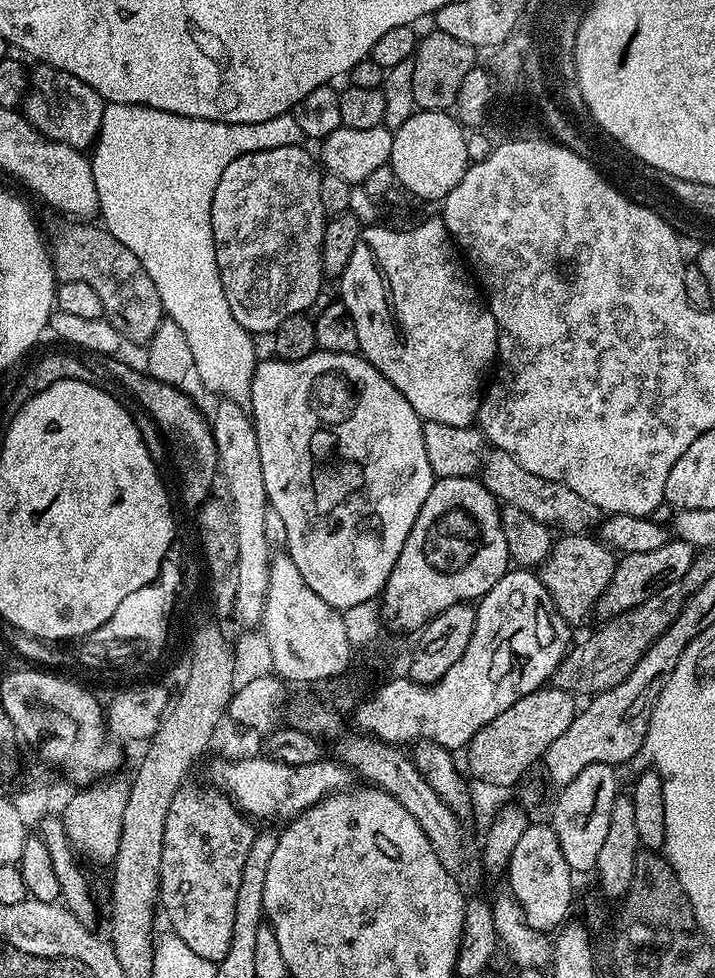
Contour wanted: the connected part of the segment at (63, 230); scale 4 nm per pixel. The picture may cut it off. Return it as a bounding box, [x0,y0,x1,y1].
[50,218,165,345]

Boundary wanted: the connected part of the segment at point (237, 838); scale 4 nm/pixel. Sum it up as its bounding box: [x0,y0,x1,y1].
[158,786,257,962]

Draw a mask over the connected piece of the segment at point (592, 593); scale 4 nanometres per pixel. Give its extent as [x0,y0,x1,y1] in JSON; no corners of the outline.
[538,534,617,626]

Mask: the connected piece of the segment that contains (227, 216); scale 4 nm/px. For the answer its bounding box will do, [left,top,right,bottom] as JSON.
[212,146,326,334]

